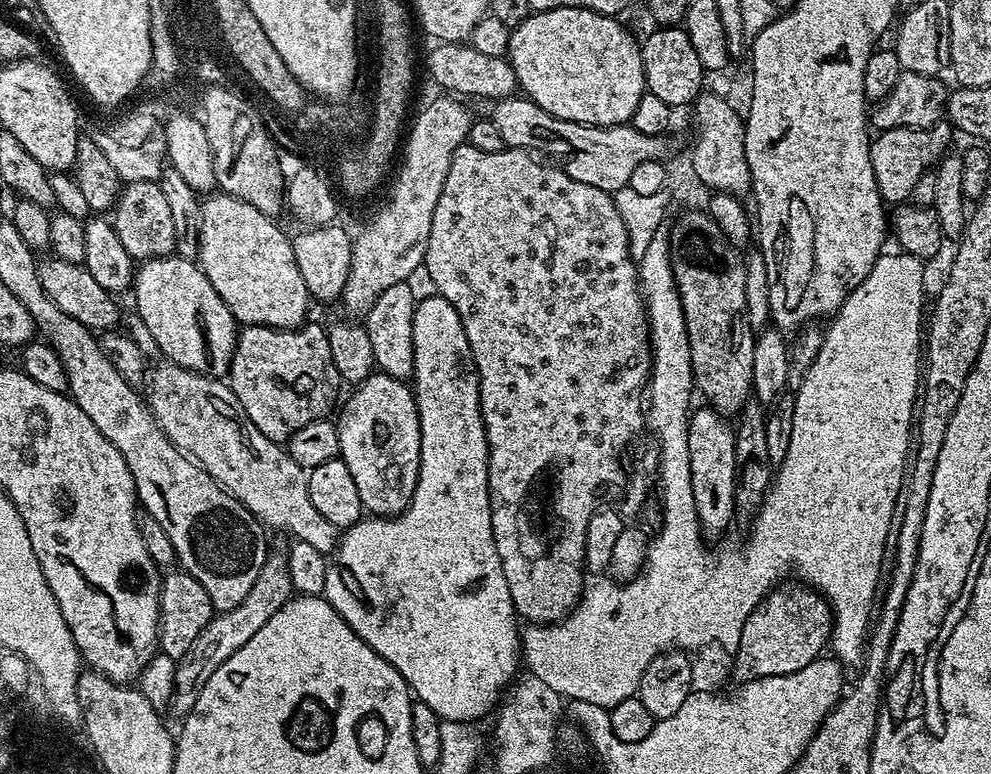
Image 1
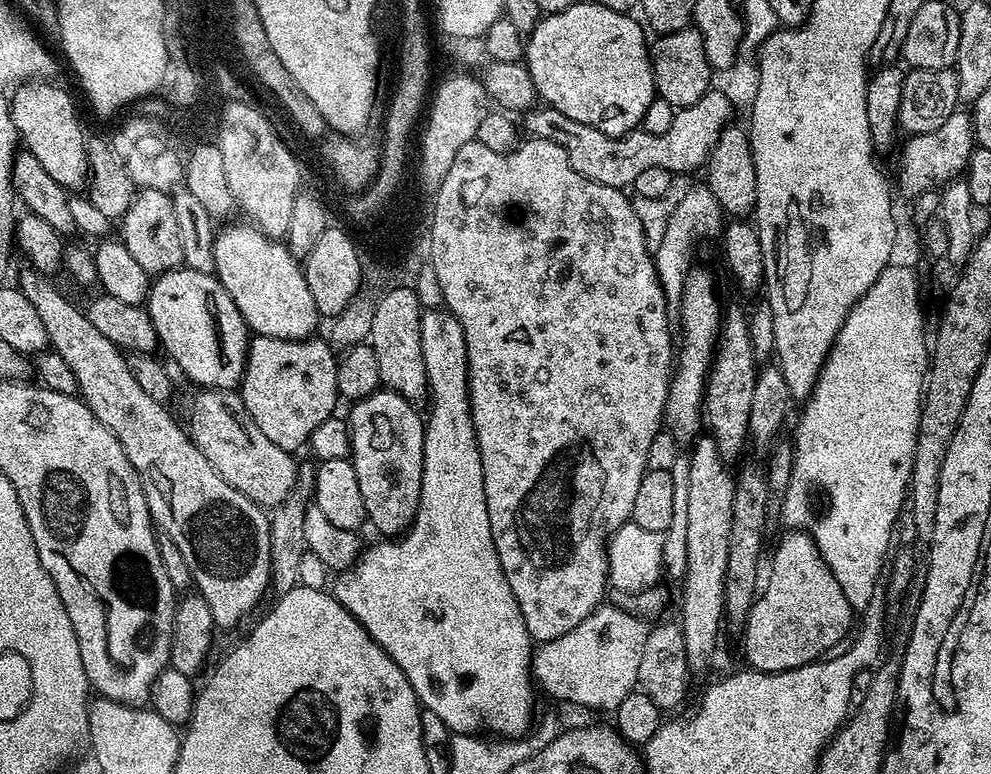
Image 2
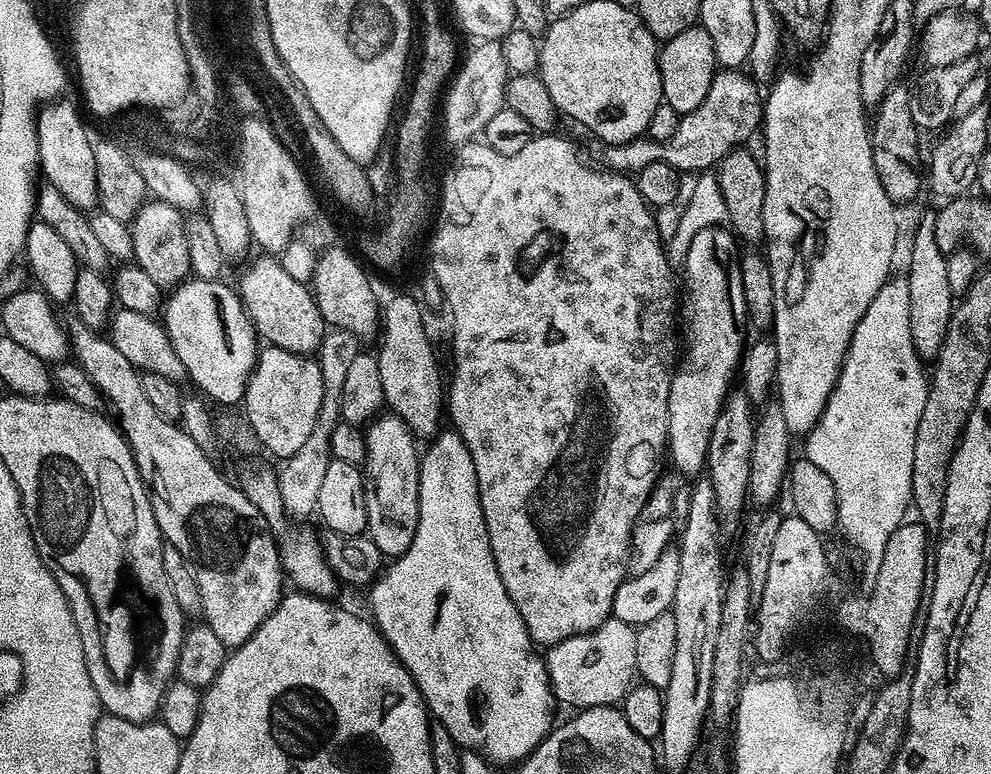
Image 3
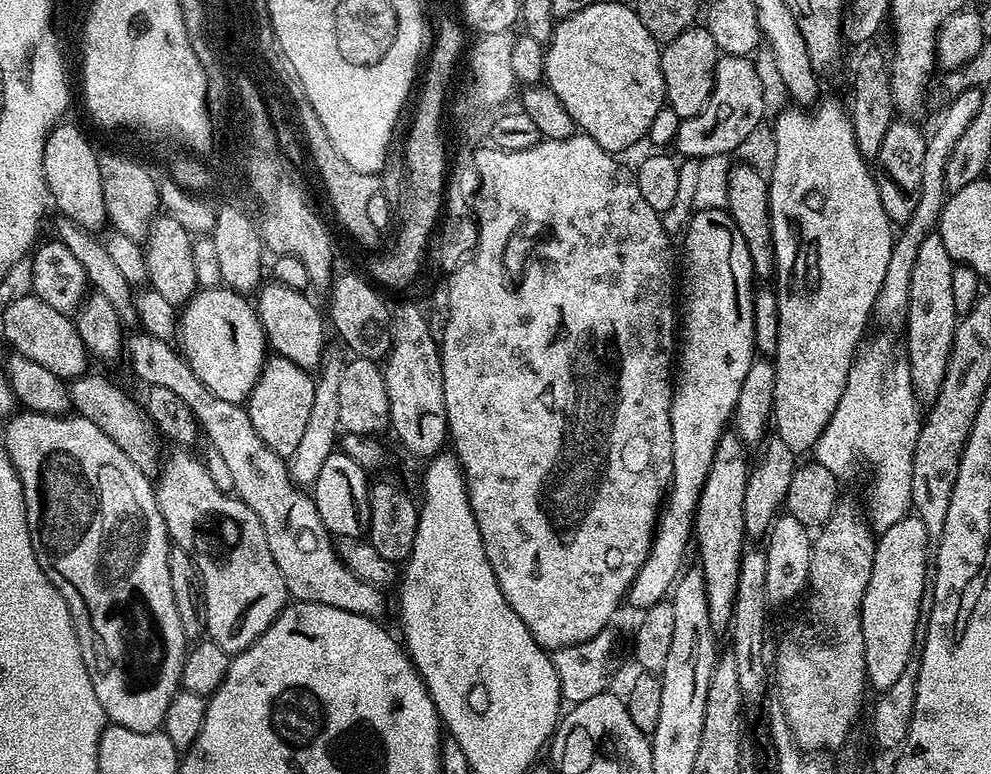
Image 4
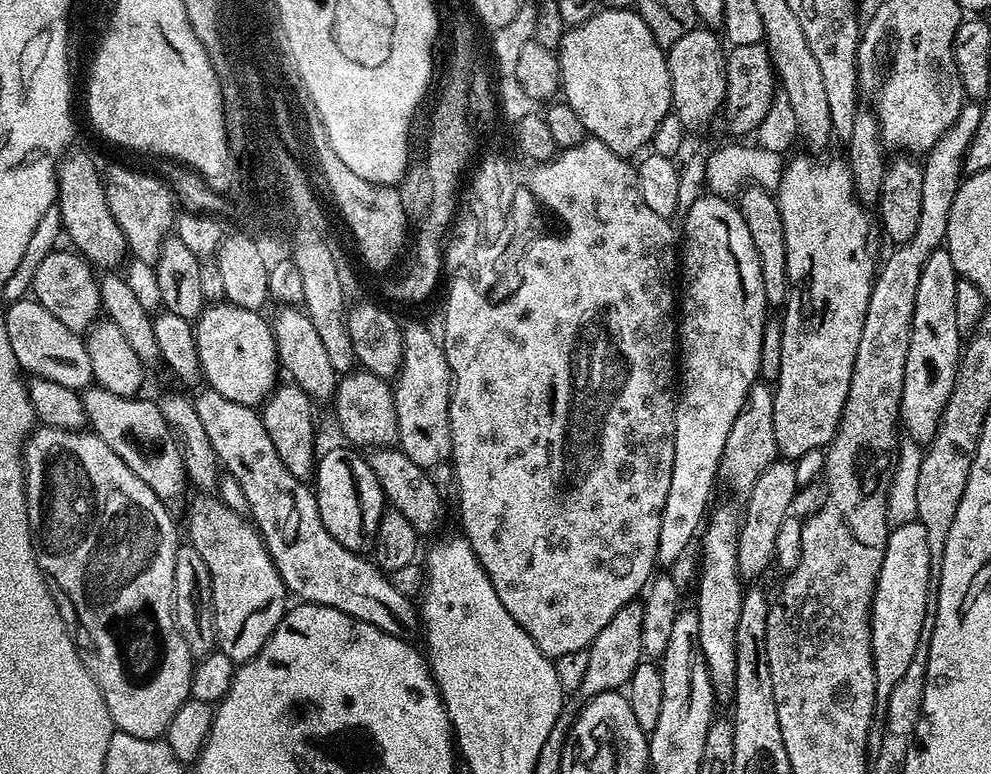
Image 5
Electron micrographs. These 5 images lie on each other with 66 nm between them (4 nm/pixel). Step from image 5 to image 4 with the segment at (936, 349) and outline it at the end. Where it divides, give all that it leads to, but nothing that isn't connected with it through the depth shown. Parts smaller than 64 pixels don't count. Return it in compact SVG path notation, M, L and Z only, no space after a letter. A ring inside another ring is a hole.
M935 231L923 239L918 248L914 269L911 270L910 298L908 299L908 318L906 321L906 333L908 332L906 359L912 379L912 389L916 392L916 399L921 402L931 402L938 398L944 375L948 369L948 355L952 349L952 339L956 333L956 321L958 319L952 291L952 272L955 265L950 254L946 253L946 246L942 242L939 231Z

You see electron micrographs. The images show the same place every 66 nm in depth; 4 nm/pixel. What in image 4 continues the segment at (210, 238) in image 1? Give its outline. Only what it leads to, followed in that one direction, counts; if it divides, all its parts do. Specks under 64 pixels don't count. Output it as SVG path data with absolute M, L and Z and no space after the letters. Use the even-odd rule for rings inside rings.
M265 283L259 289L254 300L256 316L260 319L267 347L275 355L290 358L290 362L294 362L298 366L309 370L319 369L320 362L324 359L324 349L326 347L326 341L324 341L326 320L321 309L319 312L303 296L305 293L301 289L292 288L283 283L269 283Z

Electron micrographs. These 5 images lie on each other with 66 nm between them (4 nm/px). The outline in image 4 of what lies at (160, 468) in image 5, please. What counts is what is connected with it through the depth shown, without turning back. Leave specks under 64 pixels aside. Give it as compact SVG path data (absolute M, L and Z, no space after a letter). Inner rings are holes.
M87 372L83 376L69 383L68 393L71 396L71 409L84 418L89 418L94 426L98 426L100 430L112 442L118 444L132 462L145 475L153 475L160 466L162 451L158 446L160 441L158 432L154 423L145 414L145 411L130 400L129 396L124 394L123 390L118 388L112 381L104 376Z

